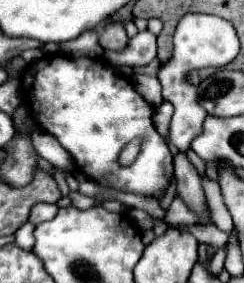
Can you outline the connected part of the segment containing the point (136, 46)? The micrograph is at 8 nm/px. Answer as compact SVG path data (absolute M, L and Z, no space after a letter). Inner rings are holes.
M142 31L128 41L128 45L120 51L104 51L104 59L112 65L146 65L156 57L156 35L150 31Z

